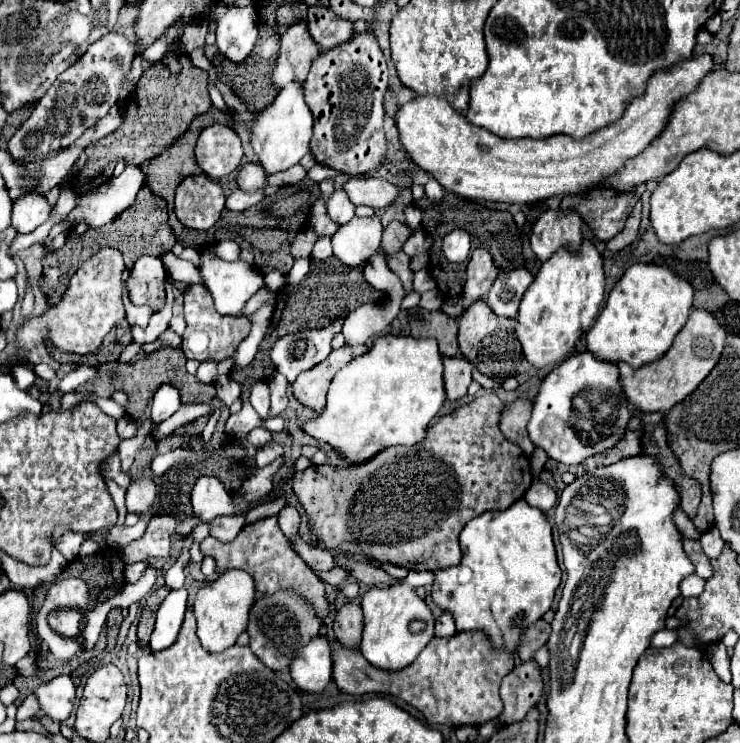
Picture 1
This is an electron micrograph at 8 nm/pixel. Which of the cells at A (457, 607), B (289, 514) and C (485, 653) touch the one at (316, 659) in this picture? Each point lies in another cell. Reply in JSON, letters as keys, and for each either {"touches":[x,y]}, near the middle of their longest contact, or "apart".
{"A":"apart","B":"apart","C":{"touches":[331,660]}}

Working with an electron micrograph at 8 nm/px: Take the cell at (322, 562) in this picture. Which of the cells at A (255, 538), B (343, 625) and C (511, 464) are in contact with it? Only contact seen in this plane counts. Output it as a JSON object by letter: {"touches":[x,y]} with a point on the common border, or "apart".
{"A":{"touches":[301,556]},"B":"apart","C":{"touches":[326,549]}}

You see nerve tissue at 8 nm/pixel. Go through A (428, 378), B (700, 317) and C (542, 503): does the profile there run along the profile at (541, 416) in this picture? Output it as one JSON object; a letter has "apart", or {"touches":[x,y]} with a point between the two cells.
{"A":"apart","B":{"touches":[622,389]},"C":"apart"}

